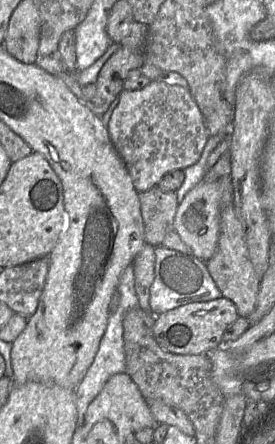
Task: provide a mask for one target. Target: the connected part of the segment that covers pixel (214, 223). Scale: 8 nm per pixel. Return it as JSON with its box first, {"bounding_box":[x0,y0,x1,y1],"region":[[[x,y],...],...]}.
{"bounding_box":[173,181,222,261],"region":[[[202,181],[188,191],[183,201],[179,204],[174,219],[173,231],[181,237],[190,248],[191,253],[208,261],[216,252],[222,211],[222,197],[217,181]]]}

